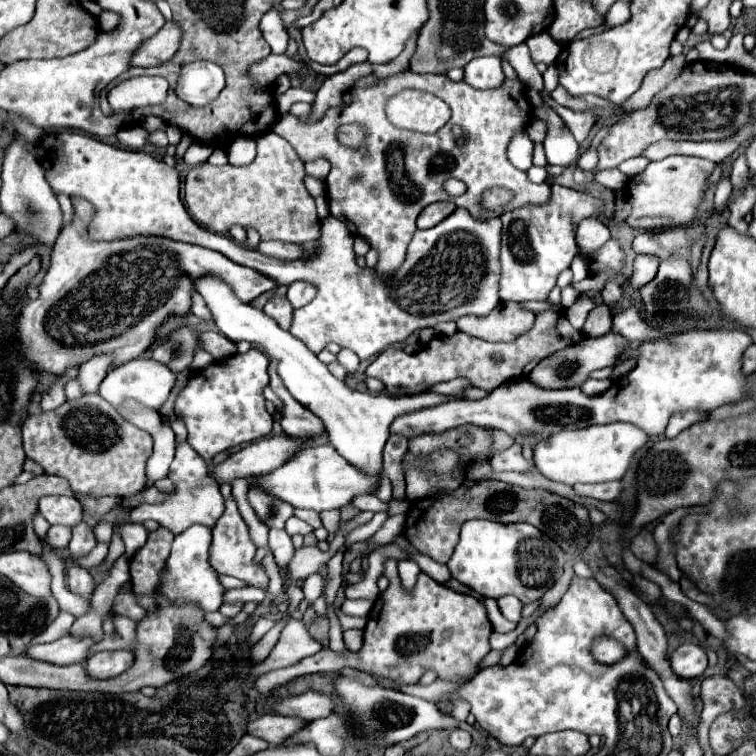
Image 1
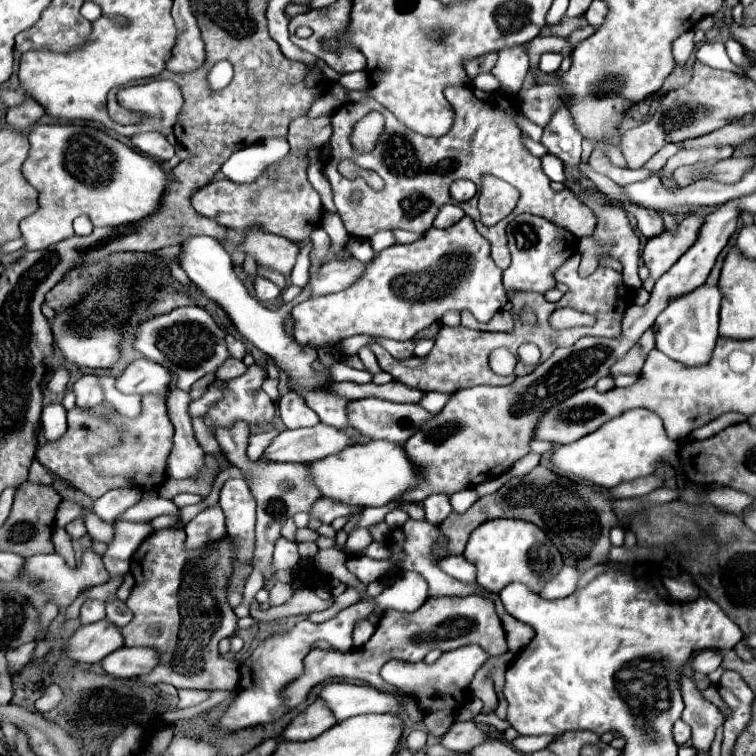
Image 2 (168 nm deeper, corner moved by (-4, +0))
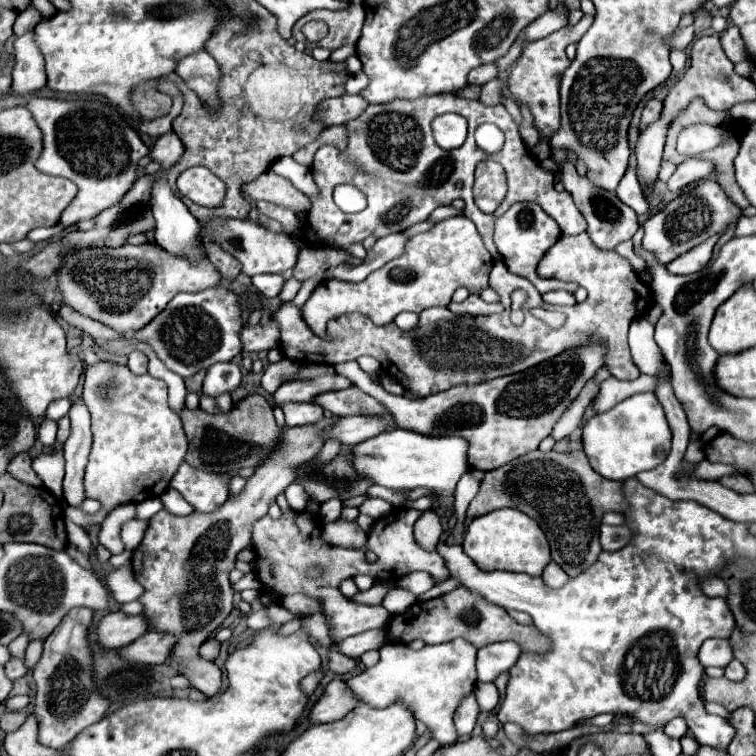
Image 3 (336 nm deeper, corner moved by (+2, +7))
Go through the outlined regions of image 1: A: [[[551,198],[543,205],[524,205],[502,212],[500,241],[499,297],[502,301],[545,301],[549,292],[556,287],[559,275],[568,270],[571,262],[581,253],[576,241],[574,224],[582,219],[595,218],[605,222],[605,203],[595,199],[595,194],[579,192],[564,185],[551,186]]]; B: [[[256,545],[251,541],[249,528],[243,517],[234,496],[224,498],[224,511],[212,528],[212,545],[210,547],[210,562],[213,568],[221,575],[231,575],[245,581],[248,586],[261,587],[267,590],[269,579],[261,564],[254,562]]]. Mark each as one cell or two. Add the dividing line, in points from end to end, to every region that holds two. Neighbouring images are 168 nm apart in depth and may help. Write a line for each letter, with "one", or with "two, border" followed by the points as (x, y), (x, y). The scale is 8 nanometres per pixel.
A: one
B: one

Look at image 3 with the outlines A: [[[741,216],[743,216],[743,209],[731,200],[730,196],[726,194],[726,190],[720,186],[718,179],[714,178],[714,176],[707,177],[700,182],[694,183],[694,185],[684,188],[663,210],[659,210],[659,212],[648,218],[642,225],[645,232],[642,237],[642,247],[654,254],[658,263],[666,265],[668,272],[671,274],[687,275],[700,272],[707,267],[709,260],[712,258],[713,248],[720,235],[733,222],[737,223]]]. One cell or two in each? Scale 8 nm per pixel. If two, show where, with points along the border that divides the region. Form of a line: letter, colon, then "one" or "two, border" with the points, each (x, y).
A: two, border (719, 235), (713, 235), (665, 264)

